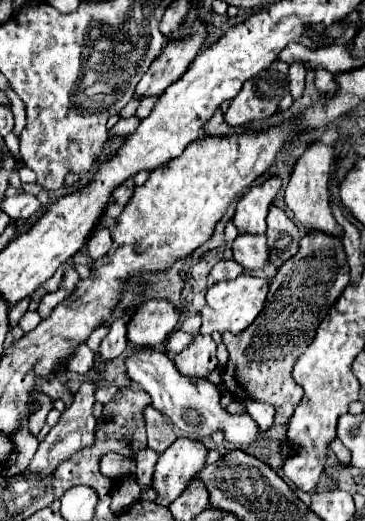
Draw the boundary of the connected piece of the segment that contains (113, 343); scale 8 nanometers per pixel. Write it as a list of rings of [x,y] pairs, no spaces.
[[[126,311],[118,321],[114,321],[110,325],[110,333],[102,339],[100,343],[100,349],[98,349],[98,355],[104,359],[104,361],[110,361],[110,359],[116,359],[124,353],[126,349],[126,319],[130,319],[130,313],[132,311]]]

